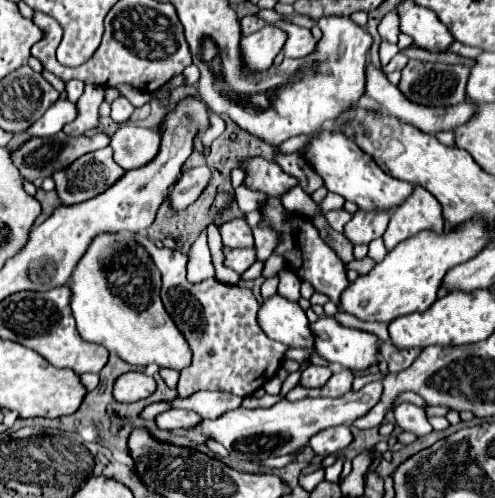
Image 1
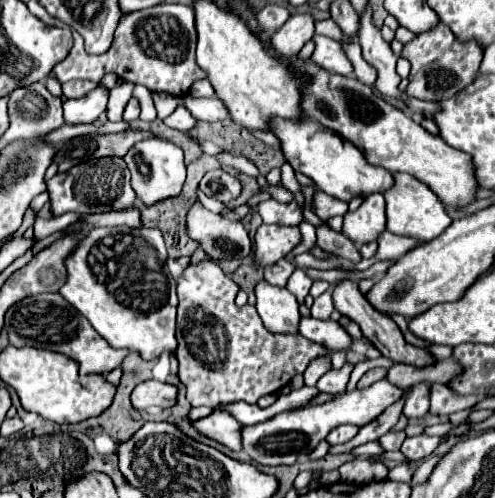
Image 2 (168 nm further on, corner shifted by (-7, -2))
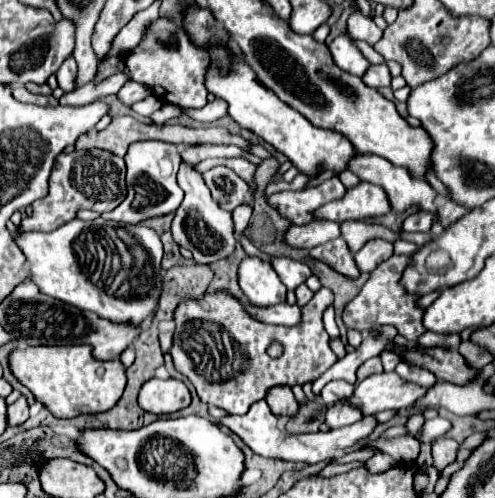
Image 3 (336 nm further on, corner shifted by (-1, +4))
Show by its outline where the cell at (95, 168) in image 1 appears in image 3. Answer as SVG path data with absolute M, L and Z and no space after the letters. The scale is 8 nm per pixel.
M89 149L89 151L73 151L61 153L53 165L49 177L49 195L35 201L31 217L23 219L23 231L53 231L71 219L81 209L91 211L113 211L127 195L125 189L125 161L111 151L105 149Z

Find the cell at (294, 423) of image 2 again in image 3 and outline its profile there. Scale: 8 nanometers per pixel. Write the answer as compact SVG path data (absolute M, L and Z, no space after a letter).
M395 371L371 375L355 387L353 397L349 399L353 405L361 407L365 415L375 415L385 409L403 409L411 407L417 399L421 399L429 389L413 385L397 377Z

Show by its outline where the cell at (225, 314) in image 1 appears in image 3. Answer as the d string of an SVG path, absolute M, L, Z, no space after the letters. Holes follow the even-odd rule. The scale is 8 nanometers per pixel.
M321 287L313 299L301 307L301 325L275 327L263 325L241 309L241 303L229 293L203 295L197 301L181 301L175 311L175 337L171 357L175 369L185 375L207 405L225 409L231 415L245 415L249 407L277 385L305 385L321 377L339 357L329 347L329 335L323 329L321 315L333 303L333 293ZM277 341L283 347L281 357L269 357L269 345Z

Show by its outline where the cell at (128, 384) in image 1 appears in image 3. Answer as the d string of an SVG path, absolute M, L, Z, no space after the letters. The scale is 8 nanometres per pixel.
M151 379L141 387L139 405L155 415L169 415L185 409L191 403L191 393L187 385L179 379Z

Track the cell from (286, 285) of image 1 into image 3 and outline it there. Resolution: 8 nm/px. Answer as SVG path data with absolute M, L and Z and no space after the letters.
M273 257L271 265L273 265L275 273L279 275L281 283L291 291L297 289L297 285L305 283L305 279L311 275L311 269L305 263L295 261L295 259L287 259L287 257Z

